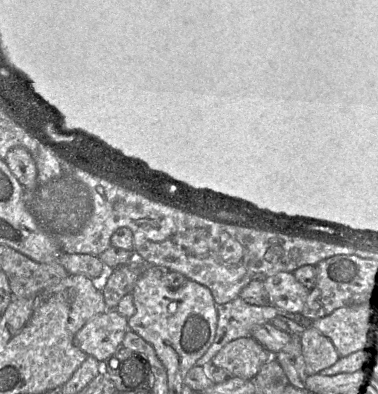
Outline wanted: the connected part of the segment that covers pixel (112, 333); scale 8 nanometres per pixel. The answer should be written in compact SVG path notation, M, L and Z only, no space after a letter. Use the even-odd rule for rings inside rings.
M116 310L95 315L74 336L76 347L104 363L122 346L128 319Z

